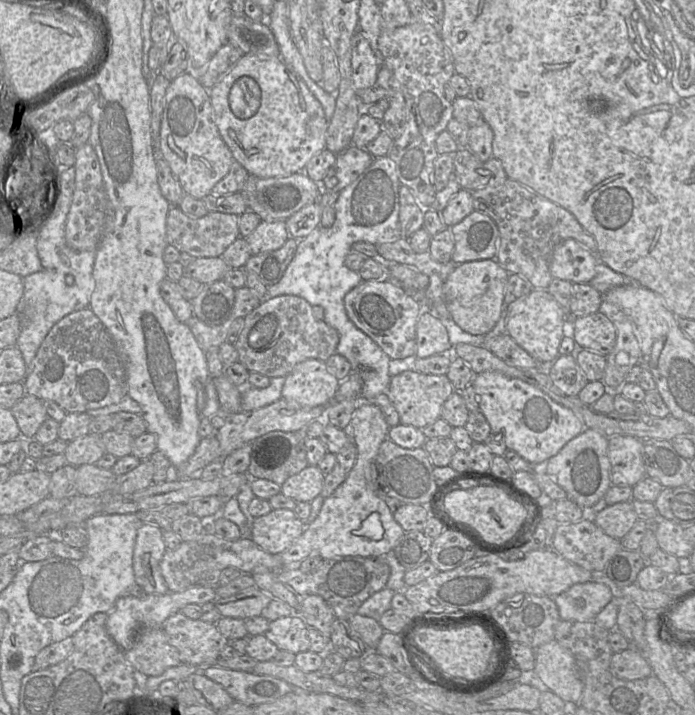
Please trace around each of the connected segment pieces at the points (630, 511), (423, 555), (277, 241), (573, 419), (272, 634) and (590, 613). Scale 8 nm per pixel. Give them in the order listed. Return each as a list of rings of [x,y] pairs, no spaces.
[[[631,501],[607,505],[591,518],[605,534],[618,540],[621,540],[638,520]]]
[[[423,531],[405,532],[392,553],[400,565],[409,571],[429,560],[433,540]]]
[[[261,221],[256,229],[245,239],[252,255],[275,251],[290,238],[285,221]]]
[[[485,371],[475,374],[471,385],[492,433],[502,434],[507,448],[519,454],[532,467],[542,467],[568,441],[588,429],[572,410],[522,379],[497,371]]]
[[[299,614],[270,621],[264,635],[279,650],[294,654],[309,651],[308,625]]]
[[[599,582],[577,583],[553,597],[561,620],[587,622],[612,600],[614,590]]]

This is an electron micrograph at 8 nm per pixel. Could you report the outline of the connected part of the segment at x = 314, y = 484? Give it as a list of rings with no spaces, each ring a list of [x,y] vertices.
[[[308,465],[281,485],[281,493],[297,502],[311,502],[321,494],[324,479],[317,465]]]

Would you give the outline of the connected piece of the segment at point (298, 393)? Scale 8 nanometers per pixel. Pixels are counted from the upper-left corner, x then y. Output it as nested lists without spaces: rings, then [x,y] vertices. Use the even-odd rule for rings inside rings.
[[[307,359],[285,377],[282,398],[301,407],[326,406],[333,401],[339,384],[326,362]]]

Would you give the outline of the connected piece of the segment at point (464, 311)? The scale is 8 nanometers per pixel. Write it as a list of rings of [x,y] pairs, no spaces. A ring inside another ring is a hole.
[[[496,259],[458,264],[443,285],[446,307],[452,320],[466,333],[485,335],[497,324],[502,311],[509,272]]]

